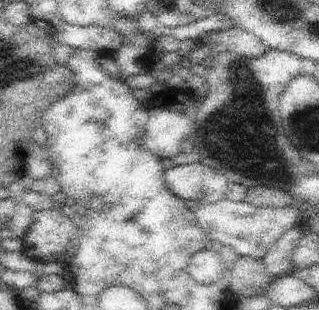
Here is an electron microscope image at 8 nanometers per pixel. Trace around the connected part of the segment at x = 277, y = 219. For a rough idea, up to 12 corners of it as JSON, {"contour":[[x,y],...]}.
{"contour":[[227,197],[194,215],[210,241],[263,259],[303,222],[294,205],[262,207]]}

